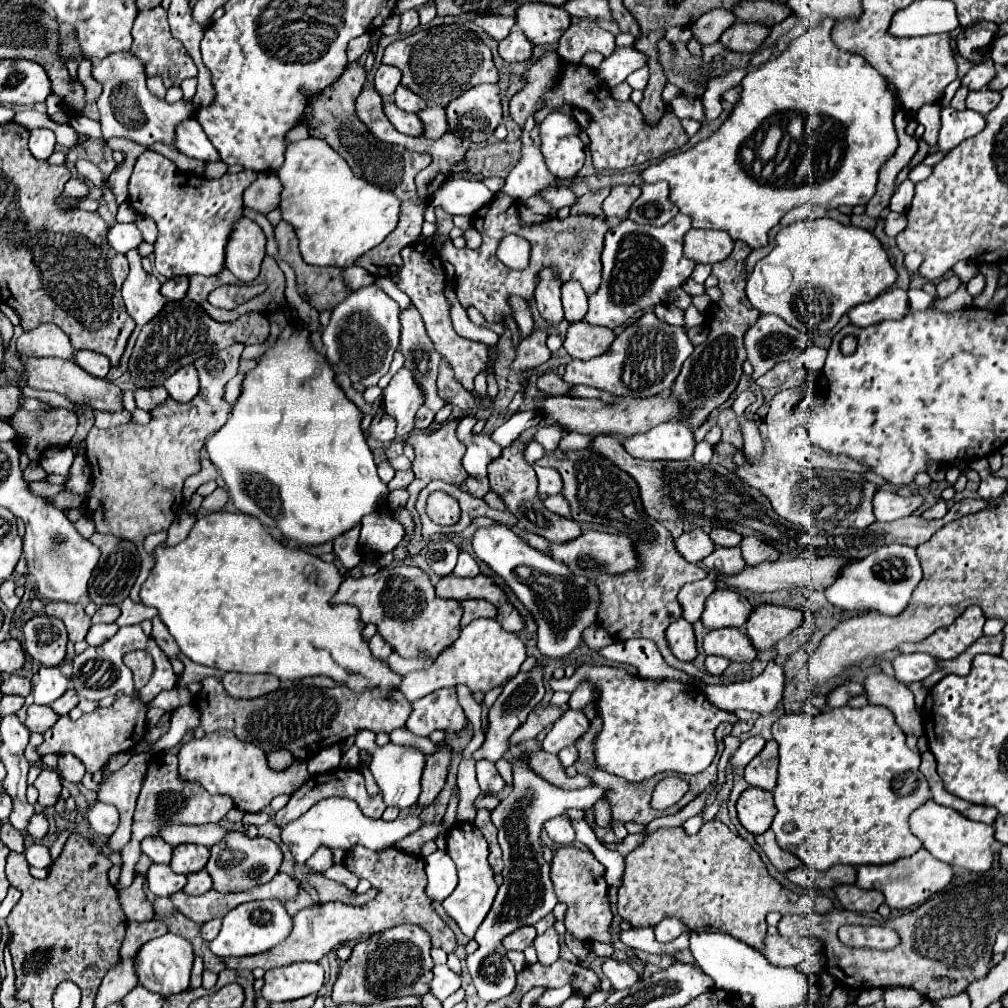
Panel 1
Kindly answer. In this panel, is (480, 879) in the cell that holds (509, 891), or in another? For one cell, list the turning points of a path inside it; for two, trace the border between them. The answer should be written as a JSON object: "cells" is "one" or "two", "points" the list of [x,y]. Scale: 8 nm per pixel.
{"cells":"two","points":[[474,939],[480,924],[486,918],[494,903],[499,887]]}

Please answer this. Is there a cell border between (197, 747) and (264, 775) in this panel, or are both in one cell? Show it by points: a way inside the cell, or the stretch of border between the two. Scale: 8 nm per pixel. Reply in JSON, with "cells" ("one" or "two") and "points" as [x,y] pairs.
{"cells":"one","points":[[235,748]]}

